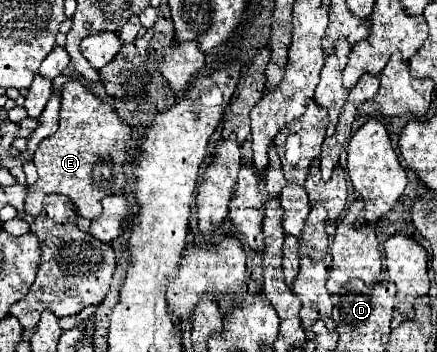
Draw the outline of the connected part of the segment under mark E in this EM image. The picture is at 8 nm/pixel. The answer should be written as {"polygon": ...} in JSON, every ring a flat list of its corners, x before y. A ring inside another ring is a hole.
{"polygon":[[78,79,68,81,62,87,60,127,54,135,40,141,34,153,38,181,28,187,24,211,36,217,42,211,42,201,46,195,64,193,78,207,80,217,98,219,98,215,102,215,102,197,122,193,128,181,124,165,132,141,130,133,130,127,108,103,94,97]]}

